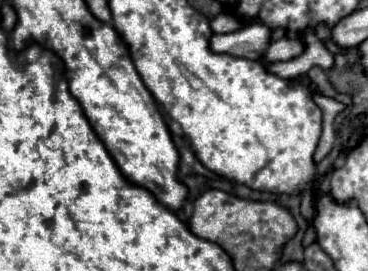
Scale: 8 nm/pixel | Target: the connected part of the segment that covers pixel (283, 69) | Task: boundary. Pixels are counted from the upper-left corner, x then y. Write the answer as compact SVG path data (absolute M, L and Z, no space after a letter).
M307 27L303 31L303 41L307 43L307 49L291 61L281 61L281 63L273 63L269 65L269 69L275 69L275 73L279 73L279 77L297 77L297 75L305 75L313 65L319 65L323 69L329 69L333 65L333 55L327 51L327 47L319 41L319 37L315 35L315 31L311 27Z

